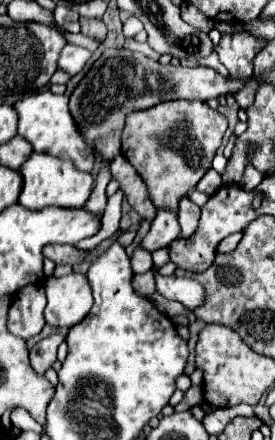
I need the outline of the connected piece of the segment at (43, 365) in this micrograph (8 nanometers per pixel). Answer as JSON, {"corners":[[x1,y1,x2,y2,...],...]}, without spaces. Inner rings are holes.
{"corners":[[51,334,47,338,43,338,33,350,31,350,31,366,33,370,43,376,49,368,53,368,53,364,57,362,57,348,65,338,61,334]]}

